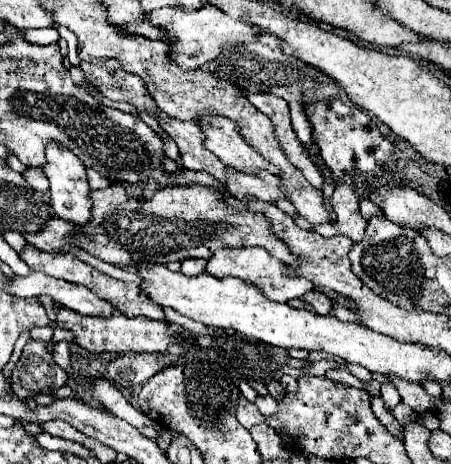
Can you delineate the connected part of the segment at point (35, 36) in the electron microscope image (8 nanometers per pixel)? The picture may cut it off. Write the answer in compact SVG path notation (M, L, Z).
M53 27L51 29L25 29L23 39L29 43L37 43L37 45L51 45L59 41L59 33Z

